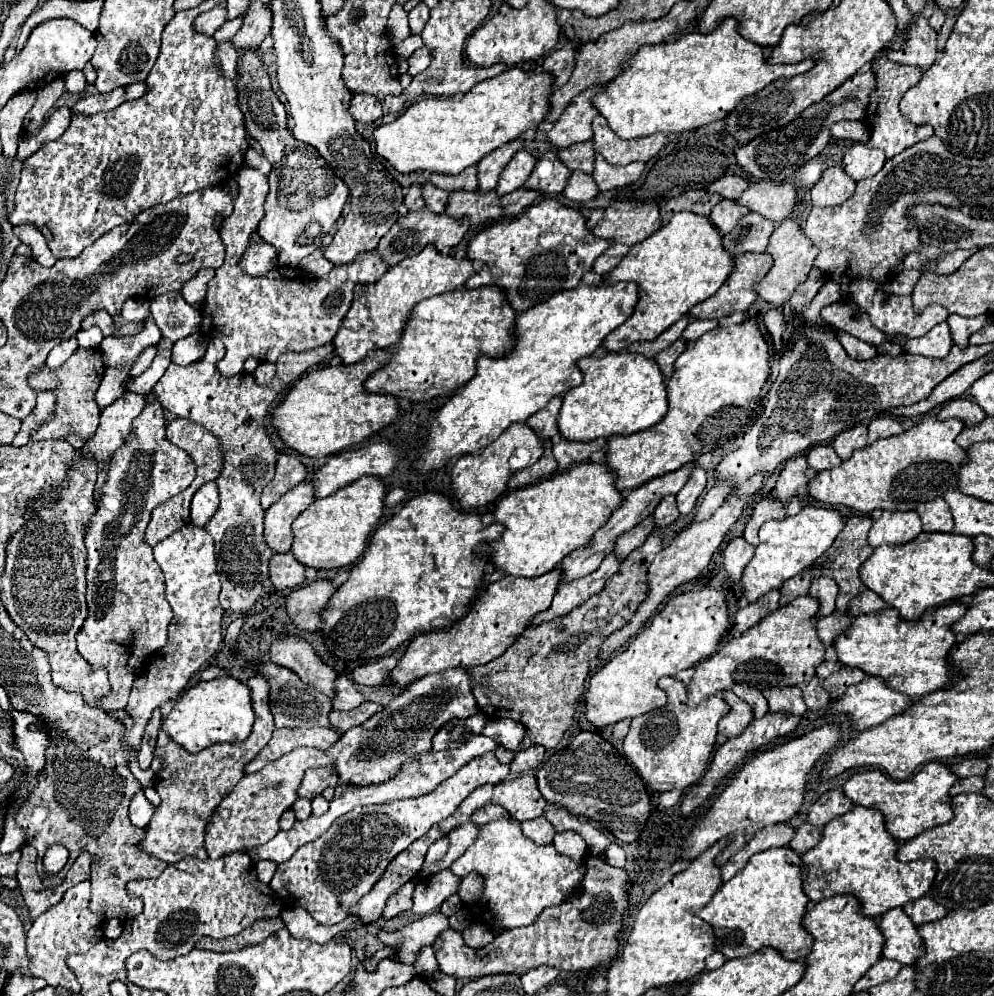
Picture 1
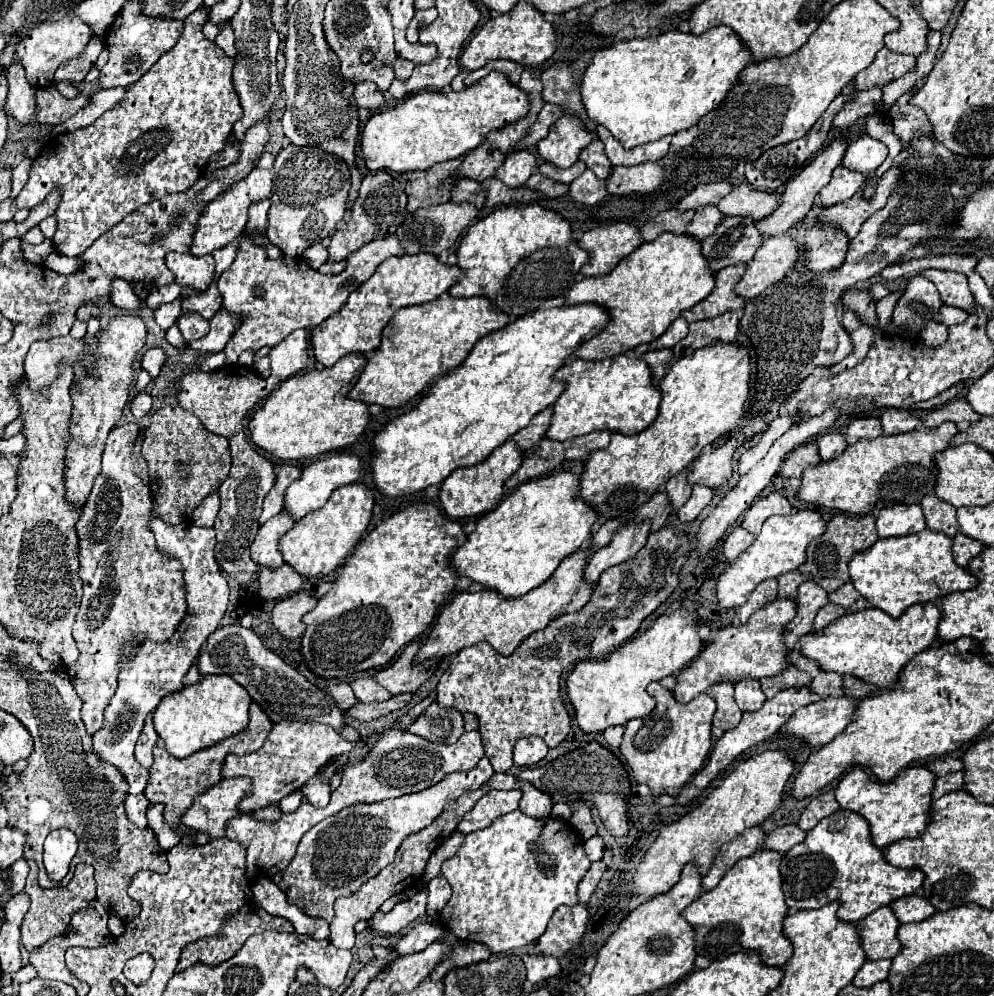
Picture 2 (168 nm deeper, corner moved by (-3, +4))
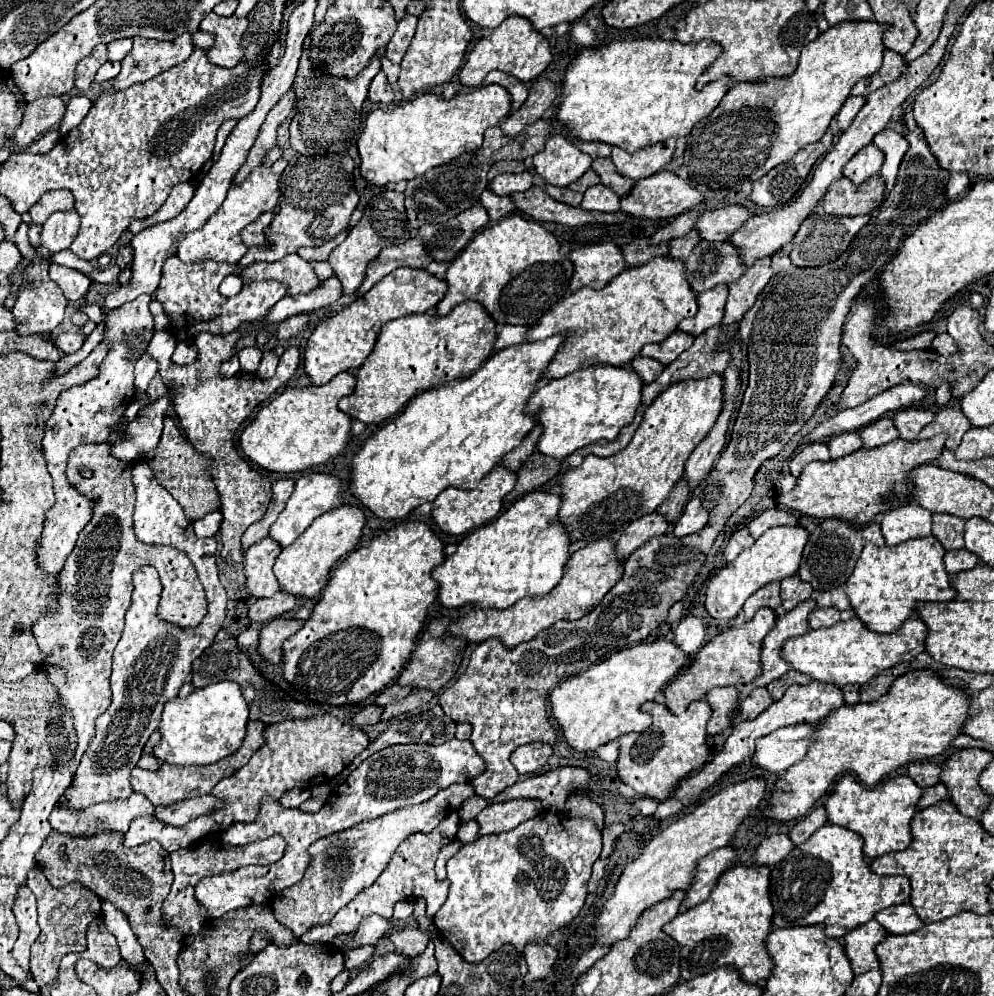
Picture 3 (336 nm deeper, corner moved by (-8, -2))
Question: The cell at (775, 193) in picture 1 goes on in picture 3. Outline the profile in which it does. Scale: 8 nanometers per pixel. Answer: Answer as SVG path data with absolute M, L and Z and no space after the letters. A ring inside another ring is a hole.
M726 205L720 209L706 211L698 223L696 229L700 231L700 237L706 241L726 241L732 231L738 231L748 219L752 219L756 213L742 205Z

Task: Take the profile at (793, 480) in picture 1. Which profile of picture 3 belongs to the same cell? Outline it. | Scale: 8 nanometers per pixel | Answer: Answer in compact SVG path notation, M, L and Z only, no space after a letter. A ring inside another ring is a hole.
M806 443L804 447L800 447L800 451L792 457L790 461L790 473L794 477L798 477L802 473L802 469L810 463L810 461L828 461L828 447L826 443Z

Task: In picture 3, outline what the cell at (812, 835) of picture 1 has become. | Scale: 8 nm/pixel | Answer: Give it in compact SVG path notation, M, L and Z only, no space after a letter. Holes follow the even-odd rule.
M772 835L758 845L756 863L758 865L774 865L776 861L784 859L792 849L794 849L794 843L788 835Z

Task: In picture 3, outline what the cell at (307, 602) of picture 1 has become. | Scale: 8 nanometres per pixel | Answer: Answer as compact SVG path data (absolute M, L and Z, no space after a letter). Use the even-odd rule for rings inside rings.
M276 617L272 619L262 631L260 631L260 655L272 663L282 661L282 643L292 637L300 627L304 625L302 619L284 619Z

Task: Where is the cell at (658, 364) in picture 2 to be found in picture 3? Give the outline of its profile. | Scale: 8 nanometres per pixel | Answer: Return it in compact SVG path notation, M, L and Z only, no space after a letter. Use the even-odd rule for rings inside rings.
M638 355L638 357L632 361L632 367L634 367L634 371L642 377L644 383L652 383L652 381L664 371L664 365L660 365L660 361L648 359L648 357L642 357L642 355Z

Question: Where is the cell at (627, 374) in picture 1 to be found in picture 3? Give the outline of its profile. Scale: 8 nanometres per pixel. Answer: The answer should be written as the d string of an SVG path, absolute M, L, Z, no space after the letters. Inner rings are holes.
M592 365L542 383L526 407L526 413L540 411L538 421L544 427L536 449L548 457L564 459L598 439L616 439L622 427L628 427L642 407L642 387L644 383L640 383L636 371L614 365Z

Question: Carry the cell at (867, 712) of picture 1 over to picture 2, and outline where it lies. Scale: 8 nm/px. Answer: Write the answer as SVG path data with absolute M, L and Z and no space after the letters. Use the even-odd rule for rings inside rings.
M827 697L795 711L779 729L783 737L797 737L807 747L819 747L839 735L855 711L855 699Z

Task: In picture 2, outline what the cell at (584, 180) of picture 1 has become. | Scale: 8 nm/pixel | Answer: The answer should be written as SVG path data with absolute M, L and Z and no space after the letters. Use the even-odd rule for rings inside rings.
M587 169L581 177L577 177L571 183L571 193L569 193L575 201L583 203L583 205L595 205L599 201L605 199L607 195L607 187L605 181L597 179L595 173L591 169Z

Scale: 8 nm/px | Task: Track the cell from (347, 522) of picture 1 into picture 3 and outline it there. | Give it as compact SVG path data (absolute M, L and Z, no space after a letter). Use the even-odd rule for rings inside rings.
M340 505L316 517L310 527L278 555L274 563L274 575L280 579L280 587L300 597L318 597L330 579L332 567L356 549L364 523L366 515L358 505Z

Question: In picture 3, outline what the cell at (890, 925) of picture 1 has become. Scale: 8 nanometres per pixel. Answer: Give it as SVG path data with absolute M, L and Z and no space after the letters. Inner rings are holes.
M874 919L870 923L856 927L848 935L844 935L844 939L842 939L844 949L846 949L848 959L852 961L852 971L856 975L862 975L870 969L880 967L876 947L886 937L888 937L888 931L884 931L884 927L880 927L880 923L876 923Z

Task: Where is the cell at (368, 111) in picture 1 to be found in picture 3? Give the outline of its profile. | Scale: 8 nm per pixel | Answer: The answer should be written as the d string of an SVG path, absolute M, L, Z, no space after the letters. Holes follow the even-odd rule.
M382 71L372 79L372 83L368 87L368 101L370 103L392 103L394 101L392 87L388 85Z

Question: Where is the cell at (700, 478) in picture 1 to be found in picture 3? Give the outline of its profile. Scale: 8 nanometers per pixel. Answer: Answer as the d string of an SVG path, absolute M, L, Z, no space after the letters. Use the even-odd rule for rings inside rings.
M692 497L682 513L682 517L674 523L674 535L684 537L700 531L708 523L708 509L702 507L698 497Z

